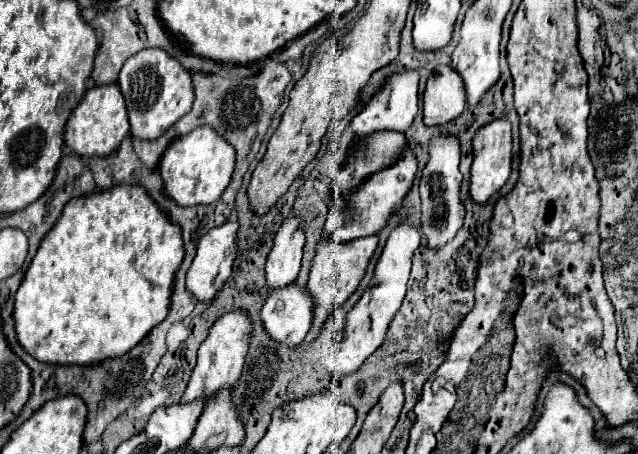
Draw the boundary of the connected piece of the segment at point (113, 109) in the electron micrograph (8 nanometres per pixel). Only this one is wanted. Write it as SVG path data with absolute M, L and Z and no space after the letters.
M116 83L100 85L100 87L88 89L80 105L72 111L66 123L64 141L74 153L82 157L94 157L94 155L104 157L118 149L120 141L128 135L128 129L130 125L128 125L128 115L126 115L126 103L120 93L120 87Z

